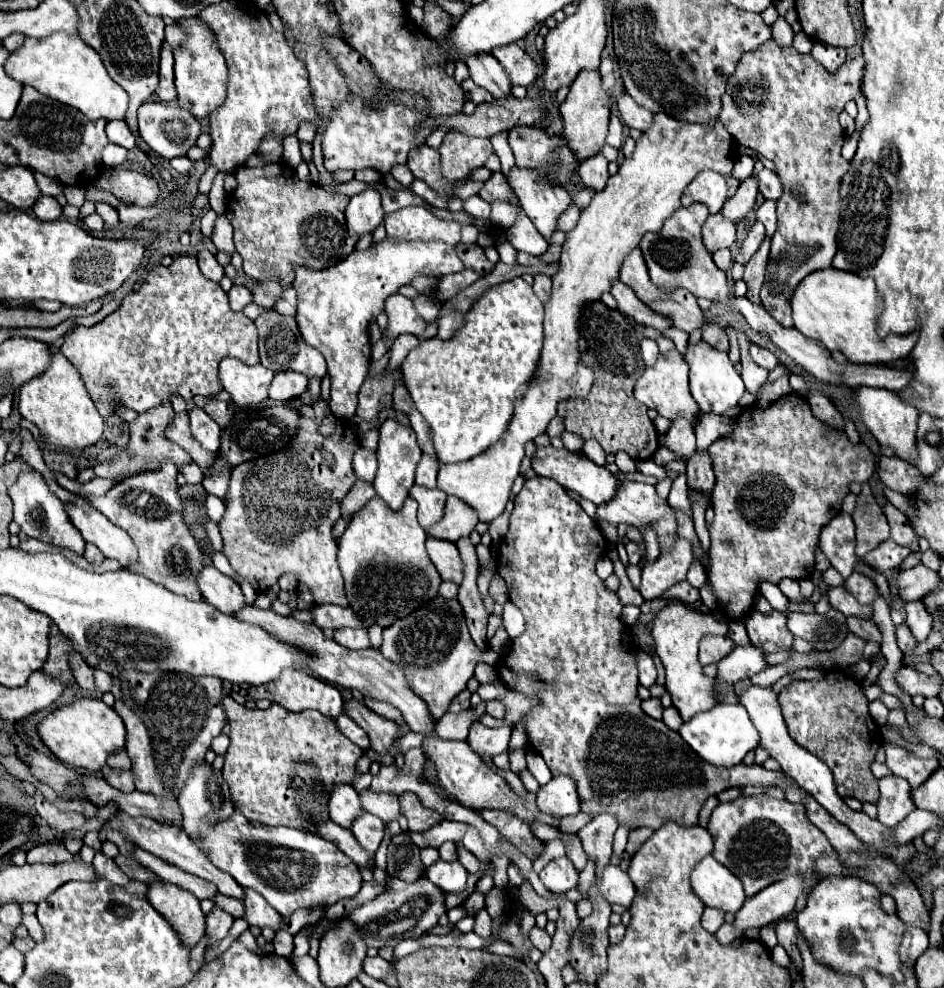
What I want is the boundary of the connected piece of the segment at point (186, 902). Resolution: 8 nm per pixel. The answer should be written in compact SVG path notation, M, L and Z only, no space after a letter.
M155 879L149 885L147 899L181 933L187 945L197 945L205 935L205 915L199 907L199 899L193 893L187 893L187 889Z

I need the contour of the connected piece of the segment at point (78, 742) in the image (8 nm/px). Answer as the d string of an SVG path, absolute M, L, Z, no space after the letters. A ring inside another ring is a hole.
M81 697L71 705L63 705L51 711L37 727L43 743L51 753L65 765L99 771L111 753L117 753L125 747L125 725L123 719L115 713L113 707L105 705L101 699Z

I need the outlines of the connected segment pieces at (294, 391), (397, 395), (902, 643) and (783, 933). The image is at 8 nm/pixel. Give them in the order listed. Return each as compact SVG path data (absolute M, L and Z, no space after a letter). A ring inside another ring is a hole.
M295 371L275 373L269 387L269 399L283 401L283 403L289 399L297 399L301 397L301 393L307 391L307 383L309 383L309 377L303 377L301 373L295 373Z
M403 387L395 389L395 393L393 393L393 405L397 405L397 411L403 411L407 415L415 409L415 405L413 405L407 389L403 389Z
M905 623L896 626L896 639L897 643L899 643L899 649L901 649L903 653L907 653L907 651L911 651L911 649L917 647L915 637L911 635L911 631L907 629Z
M783 919L783 921L777 923L775 931L777 931L779 945L785 947L785 951L789 953L789 957L791 957L791 961L793 961L793 965L801 971L803 965L801 965L801 955L799 955L799 949L797 949L797 937L795 937L795 933L797 933L797 923L795 923L795 921Z

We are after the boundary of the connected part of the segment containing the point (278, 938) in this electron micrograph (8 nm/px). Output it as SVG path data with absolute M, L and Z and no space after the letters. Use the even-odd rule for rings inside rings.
M279 929L279 931L275 933L273 947L275 947L275 953L277 953L277 955L281 955L281 957L291 957L291 953L293 953L293 935Z

